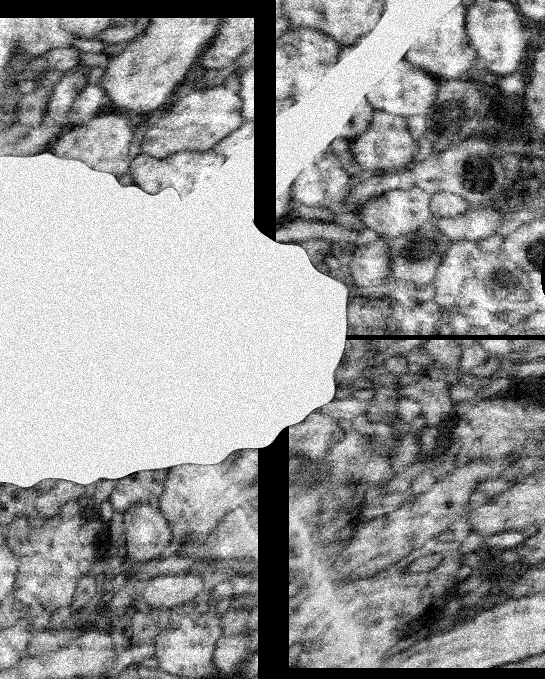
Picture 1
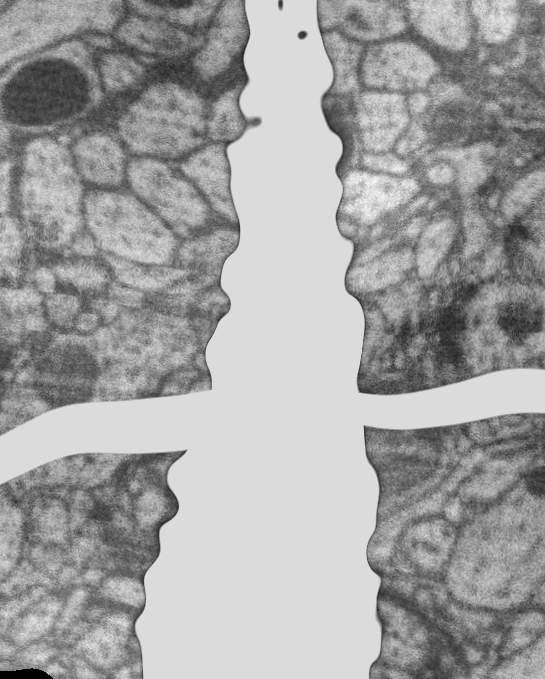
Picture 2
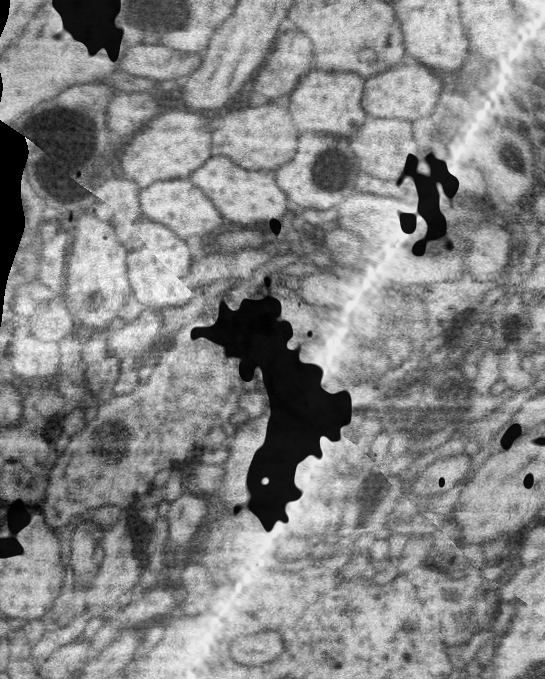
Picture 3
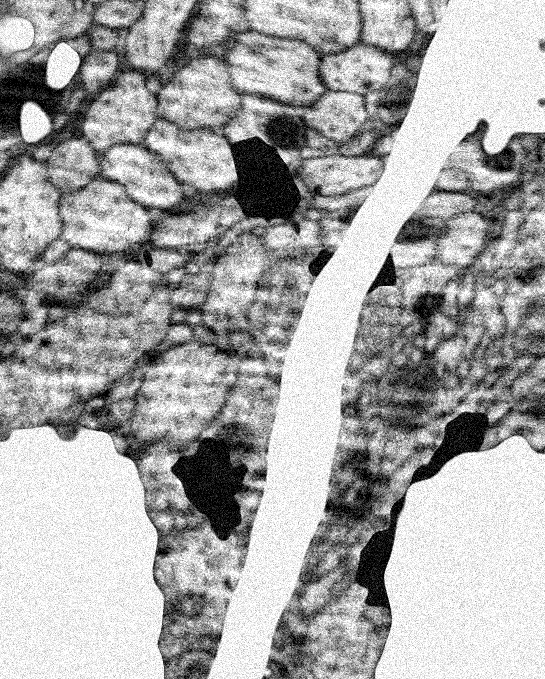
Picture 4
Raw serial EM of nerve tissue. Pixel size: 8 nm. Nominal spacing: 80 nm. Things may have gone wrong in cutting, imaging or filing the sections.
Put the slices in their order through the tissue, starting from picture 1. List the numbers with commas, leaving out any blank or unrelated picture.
1, 4, 3, 2

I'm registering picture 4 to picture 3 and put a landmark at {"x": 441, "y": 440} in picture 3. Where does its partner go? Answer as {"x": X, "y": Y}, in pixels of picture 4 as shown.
{"x": 420, "y": 438}

